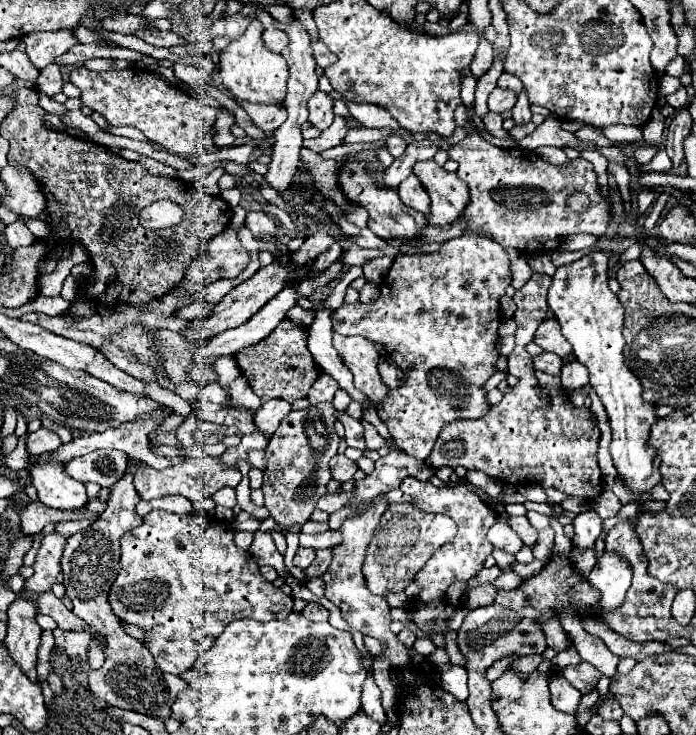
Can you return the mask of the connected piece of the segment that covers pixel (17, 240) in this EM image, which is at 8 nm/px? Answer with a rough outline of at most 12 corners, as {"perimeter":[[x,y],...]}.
{"perimeter":[[21,220],[5,228],[11,248],[33,244],[35,236]]}

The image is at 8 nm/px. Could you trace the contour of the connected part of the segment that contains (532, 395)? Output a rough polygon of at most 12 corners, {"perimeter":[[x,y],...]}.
{"perimeter":[[551,276],[513,296],[507,370],[485,418],[445,426],[427,462],[593,502],[603,490],[587,408],[539,386],[525,350]]}

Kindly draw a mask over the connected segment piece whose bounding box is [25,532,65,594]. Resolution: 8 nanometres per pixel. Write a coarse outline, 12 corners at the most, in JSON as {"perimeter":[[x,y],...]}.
{"perimeter":[[65,536],[41,540],[25,592],[43,594],[57,582]]}

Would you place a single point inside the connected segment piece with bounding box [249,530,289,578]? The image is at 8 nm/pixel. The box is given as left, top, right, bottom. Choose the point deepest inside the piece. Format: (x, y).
(263, 548)

